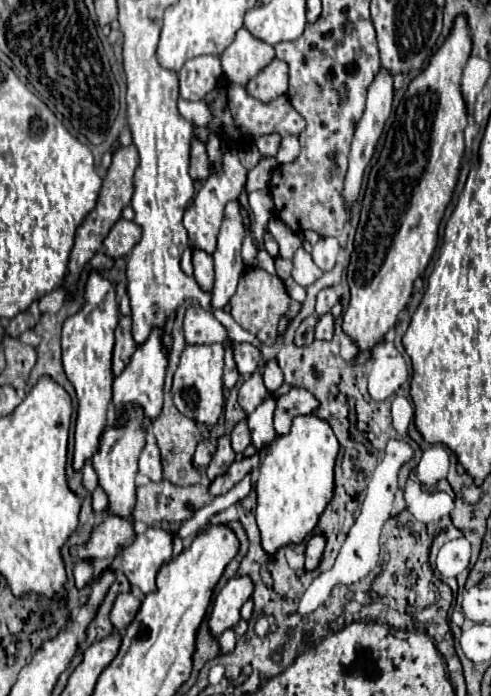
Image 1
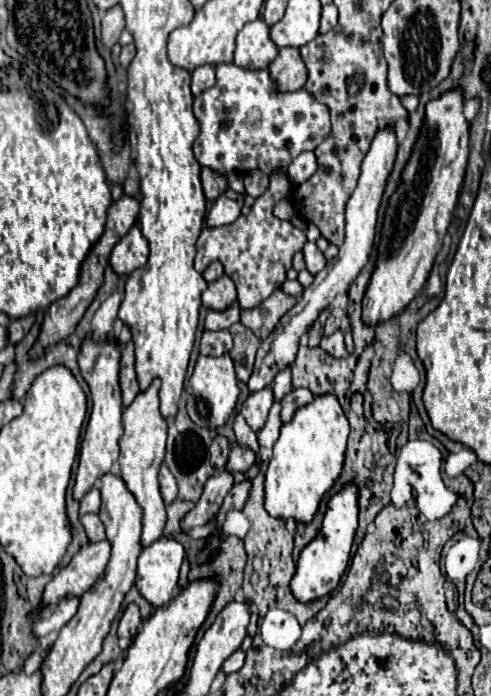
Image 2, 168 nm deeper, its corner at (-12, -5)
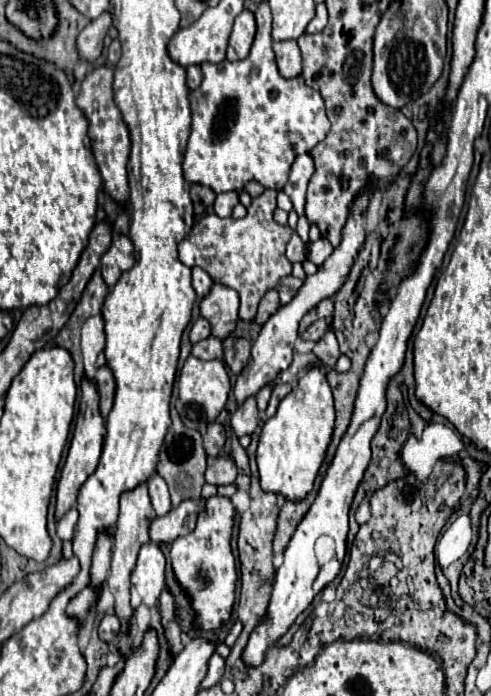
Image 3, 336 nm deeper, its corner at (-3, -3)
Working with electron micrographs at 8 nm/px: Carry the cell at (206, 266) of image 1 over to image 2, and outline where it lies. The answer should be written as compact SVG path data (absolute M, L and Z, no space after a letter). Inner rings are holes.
M222 276L216 282L210 282L206 292L202 294L202 304L208 310L226 310L234 302L236 302L236 286L228 276Z

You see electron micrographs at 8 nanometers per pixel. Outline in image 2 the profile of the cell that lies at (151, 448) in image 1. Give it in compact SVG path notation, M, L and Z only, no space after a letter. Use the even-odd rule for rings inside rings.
M162 464L162 468L160 468L160 492L162 492L162 498L164 498L166 504L174 502L176 496L178 496L176 478L172 476L172 472L168 470L166 464Z

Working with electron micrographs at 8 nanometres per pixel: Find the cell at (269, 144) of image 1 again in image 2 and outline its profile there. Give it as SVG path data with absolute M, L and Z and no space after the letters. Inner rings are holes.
M274 174L270 178L270 188L260 198L256 198L252 212L248 216L240 216L236 222L220 228L204 228L196 242L196 258L194 268L204 272L210 262L220 260L224 273L228 275L238 288L238 304L242 310L256 308L262 300L266 300L274 290L278 290L286 272L292 268L294 252L302 250L306 244L304 230L292 226L290 222L282 222L274 216L276 200L282 200L290 190L290 180L286 174Z

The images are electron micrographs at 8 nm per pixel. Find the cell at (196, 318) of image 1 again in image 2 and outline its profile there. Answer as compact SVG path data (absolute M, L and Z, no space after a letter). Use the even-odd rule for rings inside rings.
M206 330L202 334L200 354L206 354L206 356L222 356L222 354L226 354L230 350L232 350L232 336L230 336L228 330L218 330L218 332Z

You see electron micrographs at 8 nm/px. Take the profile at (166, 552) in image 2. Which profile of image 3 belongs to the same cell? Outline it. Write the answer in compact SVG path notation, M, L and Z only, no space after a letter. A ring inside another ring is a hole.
M147 542L139 550L137 566L131 572L131 606L155 606L165 586L165 554L157 542Z

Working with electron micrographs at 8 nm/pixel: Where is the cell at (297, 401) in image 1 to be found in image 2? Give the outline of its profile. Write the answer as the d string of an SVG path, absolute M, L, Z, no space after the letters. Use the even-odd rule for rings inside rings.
M296 388L296 390L288 392L288 394L282 398L282 412L280 412L282 422L292 420L292 414L294 414L300 406L304 406L304 404L308 404L308 402L312 402L312 400L314 400L314 396L312 396L312 392L308 392L308 388Z

